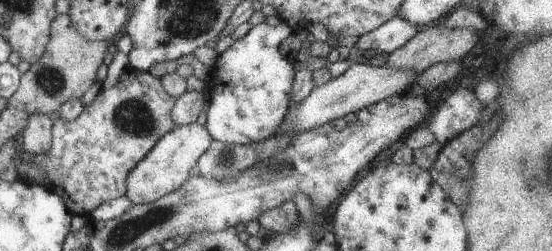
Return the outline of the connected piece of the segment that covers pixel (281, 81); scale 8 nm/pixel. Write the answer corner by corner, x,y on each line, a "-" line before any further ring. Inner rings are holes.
263,22
219,55
209,80
205,81
210,105
205,127
213,140
249,145
275,137
275,130
290,107
295,81
293,60
282,55
279,46
293,33
292,26
286,22
272,26

